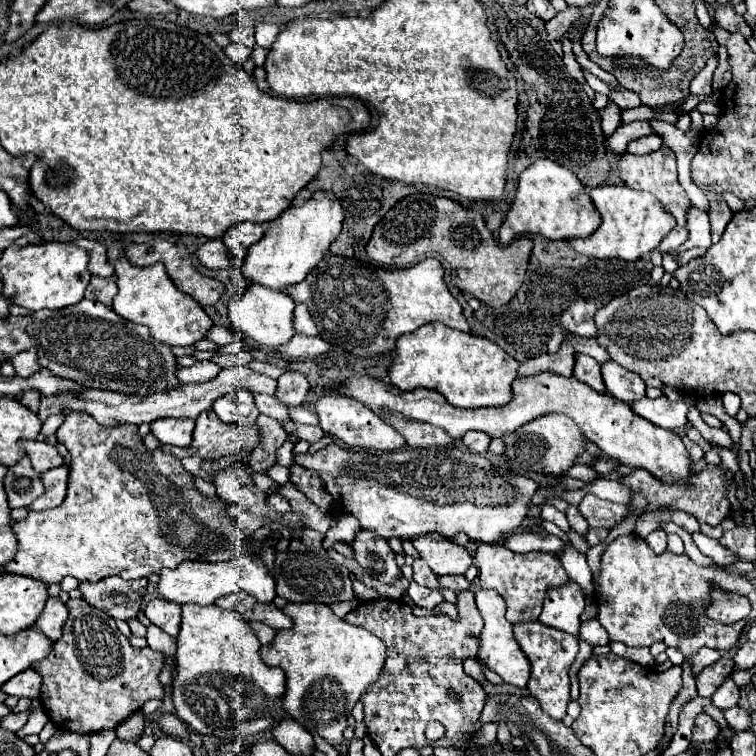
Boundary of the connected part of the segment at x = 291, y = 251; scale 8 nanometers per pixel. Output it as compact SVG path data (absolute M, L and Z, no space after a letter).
M316 190L306 202L302 202L300 206L286 208L270 224L270 228L266 230L262 240L250 248L250 254L248 254L248 258L244 260L244 266L242 266L244 274L248 276L250 282L258 282L258 284L264 284L264 286L274 288L274 290L284 290L290 284L302 282L306 278L306 274L324 258L330 244L338 238L338 234L342 230L342 222L344 222L344 208L342 208L340 200L334 196L334 192L332 190Z

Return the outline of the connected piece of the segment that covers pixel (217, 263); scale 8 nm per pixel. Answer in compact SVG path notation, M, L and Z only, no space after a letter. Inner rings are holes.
M208 240L204 242L198 250L196 256L200 264L206 268L228 268L230 266L230 256L222 244L222 240Z

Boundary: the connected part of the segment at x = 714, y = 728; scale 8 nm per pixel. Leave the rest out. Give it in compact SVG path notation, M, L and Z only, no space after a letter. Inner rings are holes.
M698 714L696 716L696 724L692 730L692 744L700 744L700 742L712 742L720 732L720 726L716 724L716 720L712 720L708 714Z

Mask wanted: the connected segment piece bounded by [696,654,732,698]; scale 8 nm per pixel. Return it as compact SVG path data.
M722 654L714 664L706 666L698 676L696 676L696 684L698 684L698 694L704 698L710 698L716 688L726 680L726 676L732 672L732 660L728 654Z

